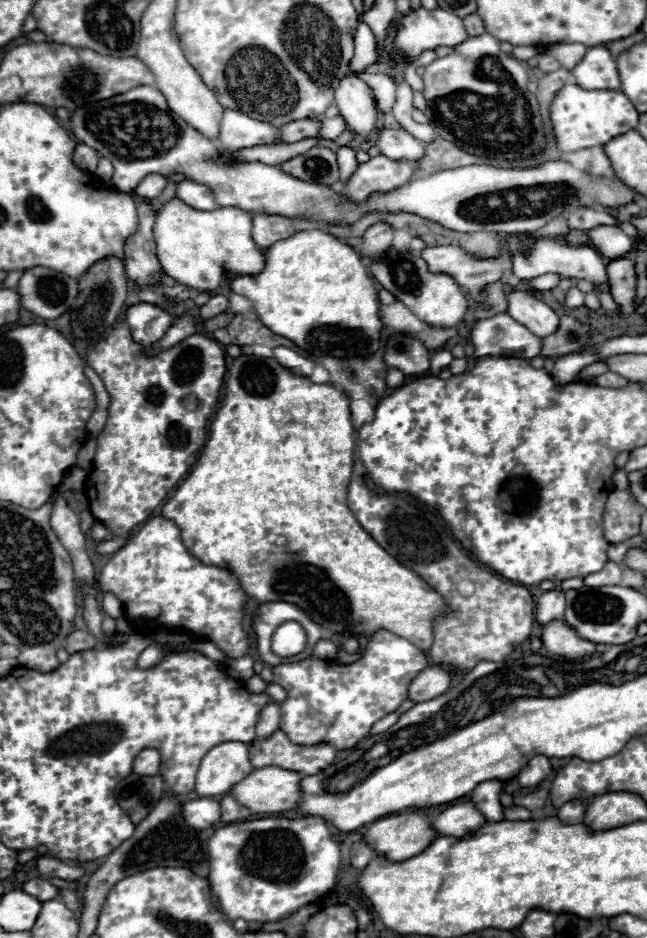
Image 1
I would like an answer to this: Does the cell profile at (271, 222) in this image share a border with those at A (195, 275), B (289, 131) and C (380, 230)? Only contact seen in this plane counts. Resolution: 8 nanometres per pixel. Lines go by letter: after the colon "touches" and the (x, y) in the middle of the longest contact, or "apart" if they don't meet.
A: touches (252, 236)
B: apart
C: apart

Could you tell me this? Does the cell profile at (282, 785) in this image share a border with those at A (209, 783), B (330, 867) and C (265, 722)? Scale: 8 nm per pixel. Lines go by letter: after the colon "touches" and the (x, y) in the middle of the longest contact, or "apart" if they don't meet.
A: touches (240, 780)
B: touches (271, 815)
C: apart

